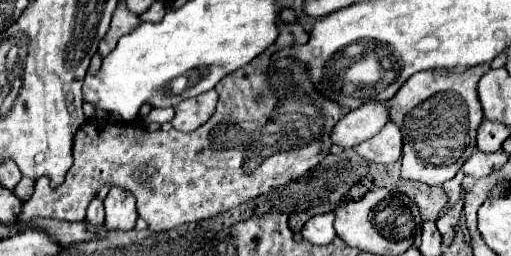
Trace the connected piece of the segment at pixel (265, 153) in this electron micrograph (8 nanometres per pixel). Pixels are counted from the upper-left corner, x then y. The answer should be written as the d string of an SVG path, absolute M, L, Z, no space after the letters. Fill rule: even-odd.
M278 24L276 42L268 50L264 50L264 54L256 56L248 66L236 70L236 74L228 74L228 78L224 78L224 82L216 86L216 92L220 94L216 114L196 132L180 132L174 128L170 132L150 132L140 122L98 124L96 130L96 120L88 120L76 132L74 164L66 174L66 182L52 190L48 178L36 180L36 190L32 198L24 202L18 220L28 222L30 218L44 216L66 222L82 222L86 218L86 208L96 198L98 190L102 186L118 186L134 194L134 198L138 200L138 214L148 222L150 230L164 232L180 224L212 218L218 212L234 208L272 188L304 176L328 156L328 150L332 146L332 126L336 126L340 116L346 112L346 108L338 106L332 100L326 100L320 92L314 90L312 82L306 78L304 66L288 58L272 62L270 56L274 52L286 46L302 44L306 40L308 34L300 24ZM260 94L264 94L264 98L256 100Z

